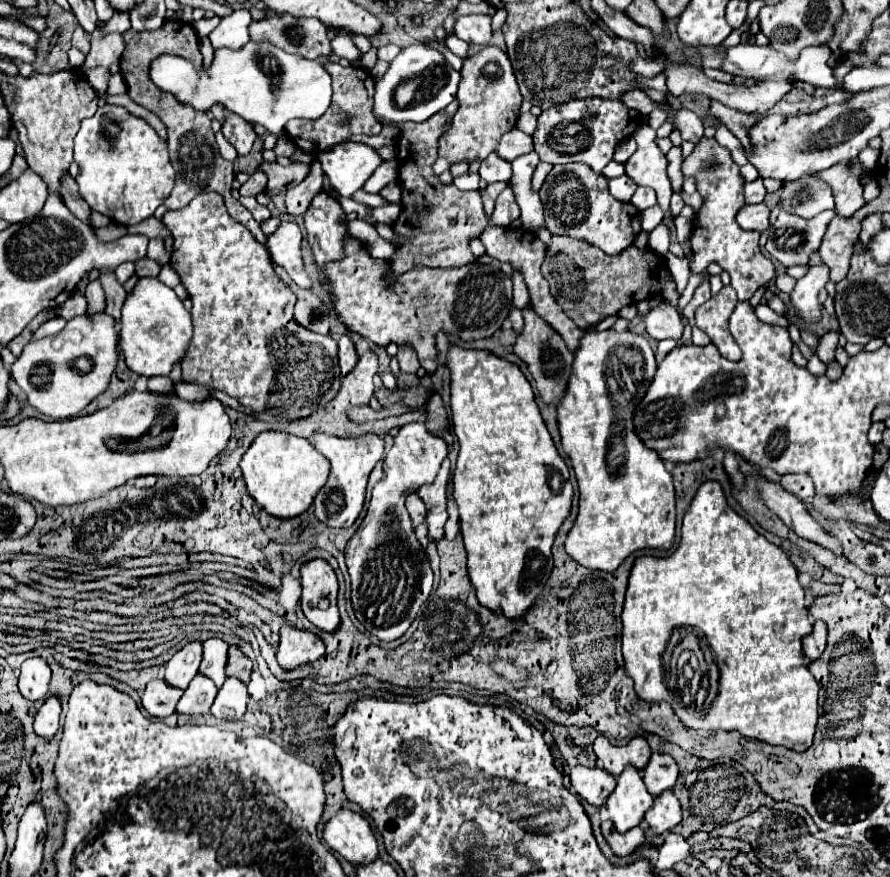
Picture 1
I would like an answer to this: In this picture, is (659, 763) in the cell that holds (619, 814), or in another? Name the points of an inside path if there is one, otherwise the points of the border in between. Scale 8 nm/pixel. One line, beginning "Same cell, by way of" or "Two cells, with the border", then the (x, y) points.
Two cells, with the border (641, 771), (642, 780), (644, 781), (644, 784), (646, 785), (648, 792), (653, 796), (653, 798)

